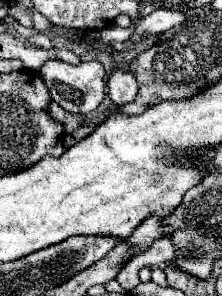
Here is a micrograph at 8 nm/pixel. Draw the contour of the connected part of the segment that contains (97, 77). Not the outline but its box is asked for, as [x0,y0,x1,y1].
[40,60,104,114]

